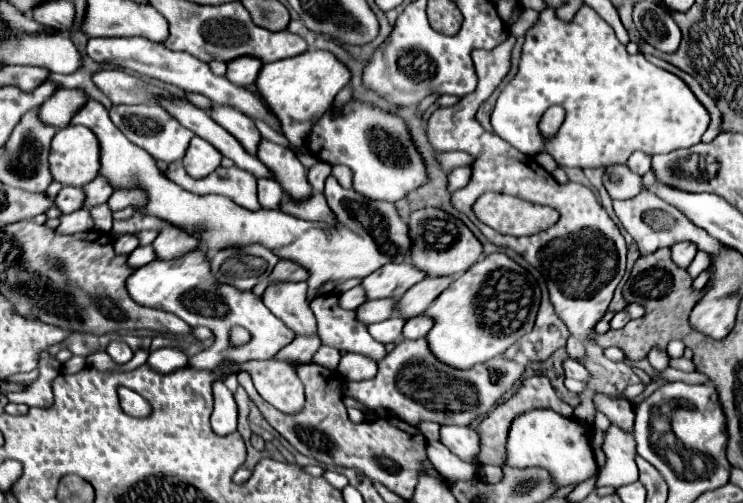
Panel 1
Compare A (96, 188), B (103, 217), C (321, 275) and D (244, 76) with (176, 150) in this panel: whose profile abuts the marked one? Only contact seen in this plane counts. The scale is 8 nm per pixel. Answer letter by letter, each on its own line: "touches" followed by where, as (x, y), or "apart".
A: apart
B: apart
C: touches (129, 139)
D: apart

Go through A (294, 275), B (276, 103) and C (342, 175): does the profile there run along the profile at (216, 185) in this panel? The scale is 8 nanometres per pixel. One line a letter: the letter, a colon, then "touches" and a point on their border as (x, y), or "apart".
A: apart
B: apart
C: apart

